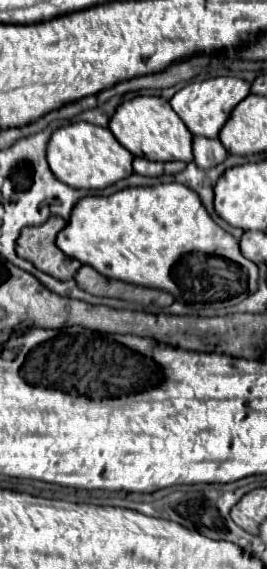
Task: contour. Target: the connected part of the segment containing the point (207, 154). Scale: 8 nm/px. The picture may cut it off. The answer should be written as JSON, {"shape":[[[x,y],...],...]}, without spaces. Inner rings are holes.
{"shape":[[[194,136],[194,162],[208,170],[210,166],[216,166],[218,162],[222,162],[228,152],[226,148],[222,146],[222,142],[218,138],[204,138],[204,136]]]}

